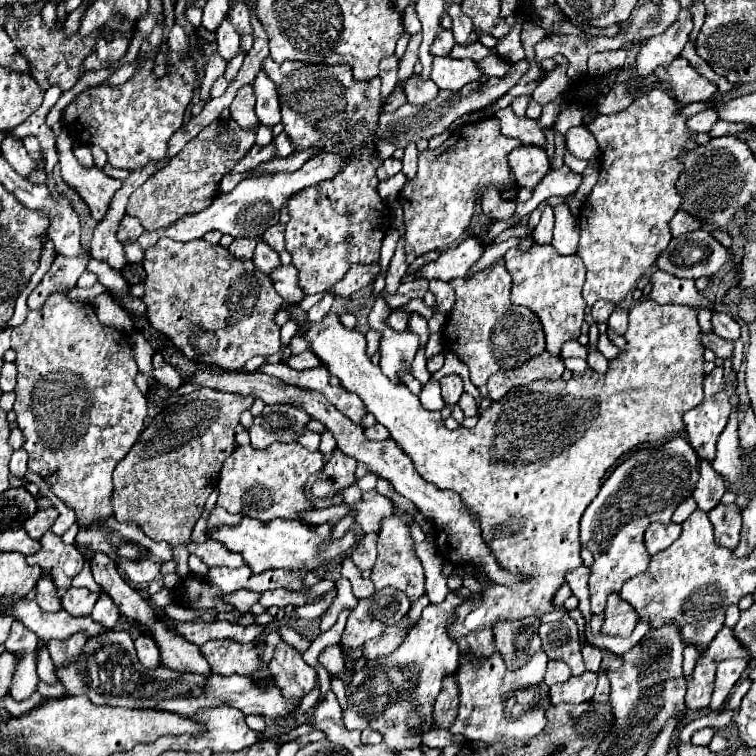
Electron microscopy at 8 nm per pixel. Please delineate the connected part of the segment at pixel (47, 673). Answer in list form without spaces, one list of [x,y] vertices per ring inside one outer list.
[[[39,641],[39,647],[41,655],[37,655],[37,673],[39,673],[39,679],[49,683],[49,685],[55,685],[57,683],[57,675],[55,675],[55,667],[53,667],[53,661],[49,657],[49,651],[47,651],[47,643],[41,643]]]

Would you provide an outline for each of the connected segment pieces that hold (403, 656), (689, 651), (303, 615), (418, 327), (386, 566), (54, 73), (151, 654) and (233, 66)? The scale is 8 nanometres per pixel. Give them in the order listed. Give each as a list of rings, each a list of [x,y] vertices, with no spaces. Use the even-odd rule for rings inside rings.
[[[449,591],[443,603],[427,605],[423,609],[421,619],[413,625],[403,645],[397,651],[393,651],[393,655],[369,661],[365,669],[353,675],[351,683],[347,685],[349,709],[345,711],[351,713],[351,717],[349,721],[343,719],[343,723],[349,725],[349,729],[371,727],[383,735],[385,745],[389,733],[389,747],[393,747],[395,743],[397,749],[421,747],[421,735],[433,727],[433,703],[441,691],[441,679],[445,675],[455,673],[459,667],[459,647],[455,639],[447,633],[447,627],[449,619],[453,619],[455,607],[459,607],[463,601],[465,601],[463,597]],[[401,685],[415,685],[415,687],[409,693],[405,693]]]
[[[689,645],[685,648],[683,654],[683,674],[685,678],[690,678],[699,658],[699,652],[694,645]]]
[[[329,591],[329,593],[325,593],[325,595],[323,595],[325,599],[321,599],[321,603],[317,601],[315,605],[311,603],[297,607],[295,610],[296,617],[305,620],[312,620],[316,617],[320,617],[325,612],[325,609],[333,603],[335,595],[337,595],[337,591]]]
[[[413,313],[409,327],[411,327],[413,333],[421,335],[421,345],[425,345],[427,339],[429,339],[429,325],[427,325],[427,319],[423,319],[419,313]]]
[[[393,507],[393,513],[381,521],[379,539],[377,539],[379,557],[377,557],[377,563],[373,565],[373,573],[371,573],[371,581],[375,583],[375,589],[395,587],[399,591],[405,591],[409,595],[411,603],[415,603],[421,595],[425,595],[423,565],[421,565],[419,557],[415,555],[413,537],[411,537],[411,529],[409,529],[413,523],[415,523],[415,517],[407,515],[405,511],[397,509],[397,507]]]
[[[31,11],[23,19],[7,17],[3,23],[3,29],[13,39],[17,51],[21,51],[21,55],[25,55],[29,69],[31,69],[31,77],[39,83],[41,91],[47,91],[51,85],[59,85],[59,89],[63,93],[75,85],[75,79],[81,79],[85,75],[85,71],[81,71],[81,59],[85,59],[85,55],[92,53],[99,37],[102,36],[109,41],[113,32],[119,31],[127,38],[133,39],[137,33],[136,23],[132,24],[119,13],[109,19],[102,31],[90,33],[89,39],[81,39],[81,35],[77,35],[77,33],[67,37],[65,35],[65,21],[55,21],[53,27],[47,27],[43,23],[41,13],[35,13],[35,11]]]
[[[139,635],[135,639],[135,649],[137,649],[137,657],[141,661],[143,667],[147,669],[155,669],[159,665],[159,649],[157,645],[153,643],[151,637],[147,635]]]
[[[239,47],[239,53],[227,63],[227,71],[225,71],[225,79],[227,79],[227,81],[231,81],[231,79],[237,75],[243,59],[245,59],[245,51],[243,51],[243,47]]]

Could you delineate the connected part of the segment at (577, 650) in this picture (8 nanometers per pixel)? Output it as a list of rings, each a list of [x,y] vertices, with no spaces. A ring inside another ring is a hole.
[[[569,615],[553,623],[543,623],[539,627],[539,637],[543,641],[543,651],[549,659],[563,659],[571,667],[573,675],[581,675],[585,671],[577,623]]]

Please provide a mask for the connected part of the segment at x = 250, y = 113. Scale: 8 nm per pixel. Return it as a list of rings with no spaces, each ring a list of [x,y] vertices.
[[[241,87],[241,91],[235,95],[233,103],[231,103],[231,117],[241,123],[241,127],[249,129],[257,129],[257,117],[255,117],[255,95],[253,95],[253,87]]]

